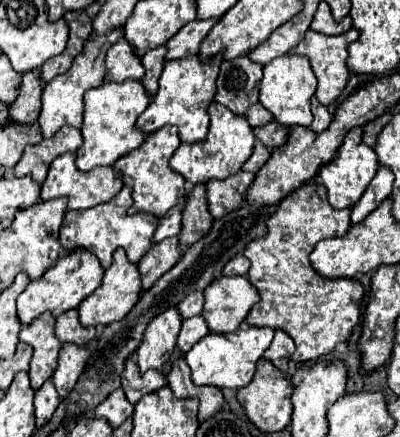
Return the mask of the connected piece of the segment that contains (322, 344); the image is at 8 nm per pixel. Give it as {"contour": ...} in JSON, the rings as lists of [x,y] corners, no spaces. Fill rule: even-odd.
{"contour":[[[306,182],[280,200],[276,212],[266,222],[266,234],[248,242],[242,252],[250,260],[248,280],[260,294],[258,310],[252,306],[244,322],[250,326],[270,326],[284,330],[296,344],[294,356],[298,362],[332,352],[338,342],[348,340],[360,318],[360,302],[364,296],[362,284],[348,278],[326,280],[312,270],[308,260],[318,240],[344,236],[348,228],[350,210],[332,208],[326,200],[324,186]]]}

